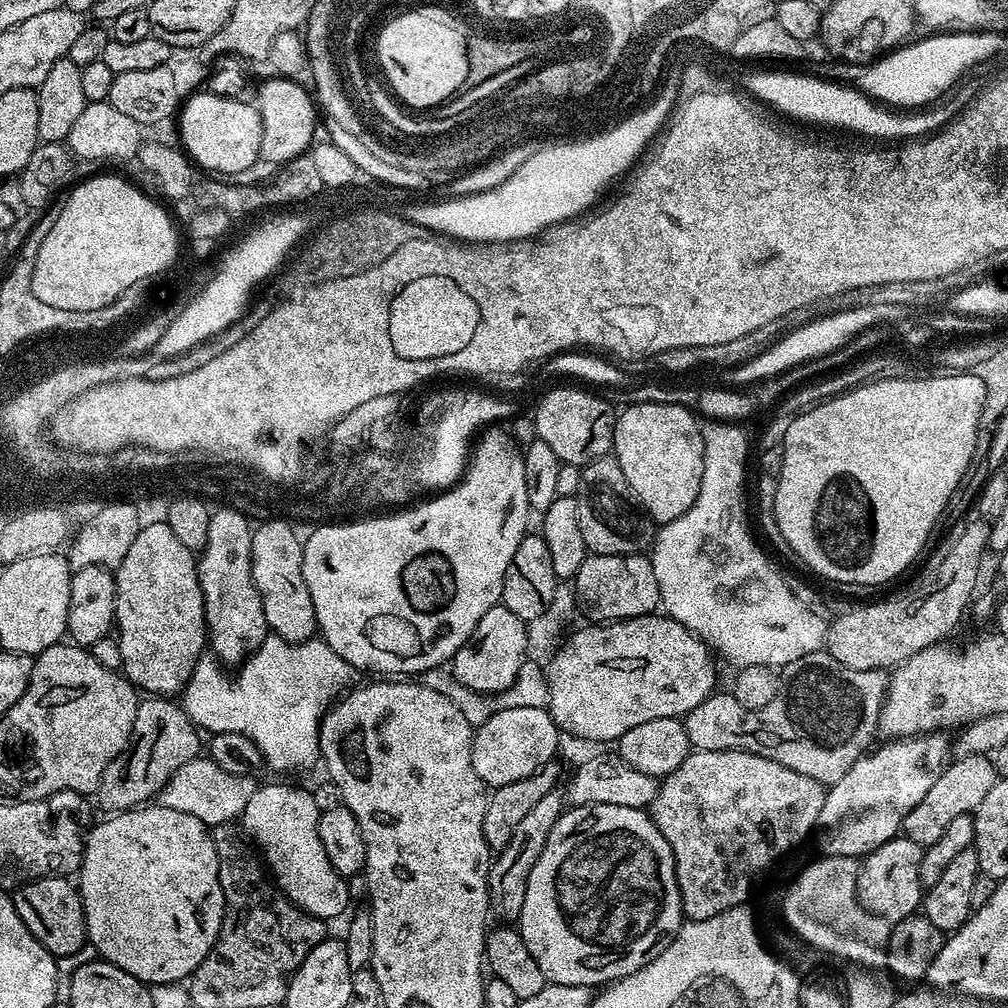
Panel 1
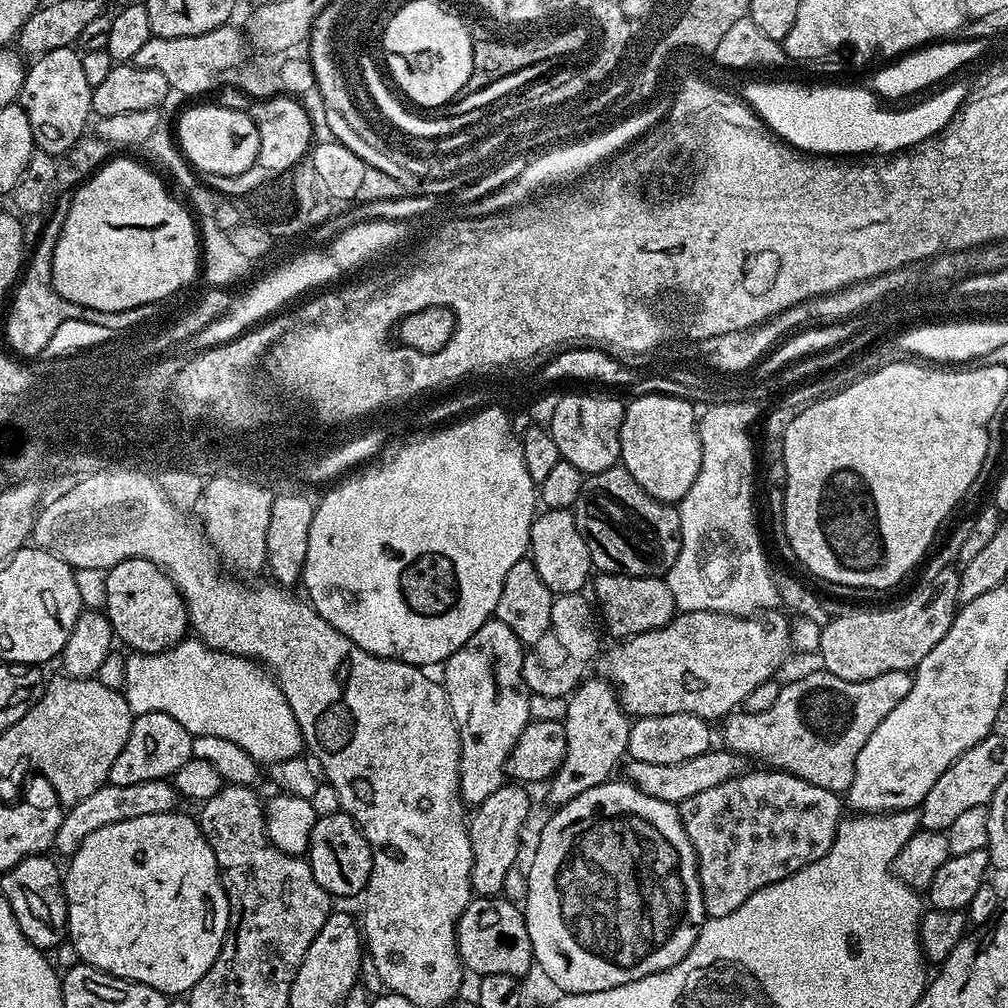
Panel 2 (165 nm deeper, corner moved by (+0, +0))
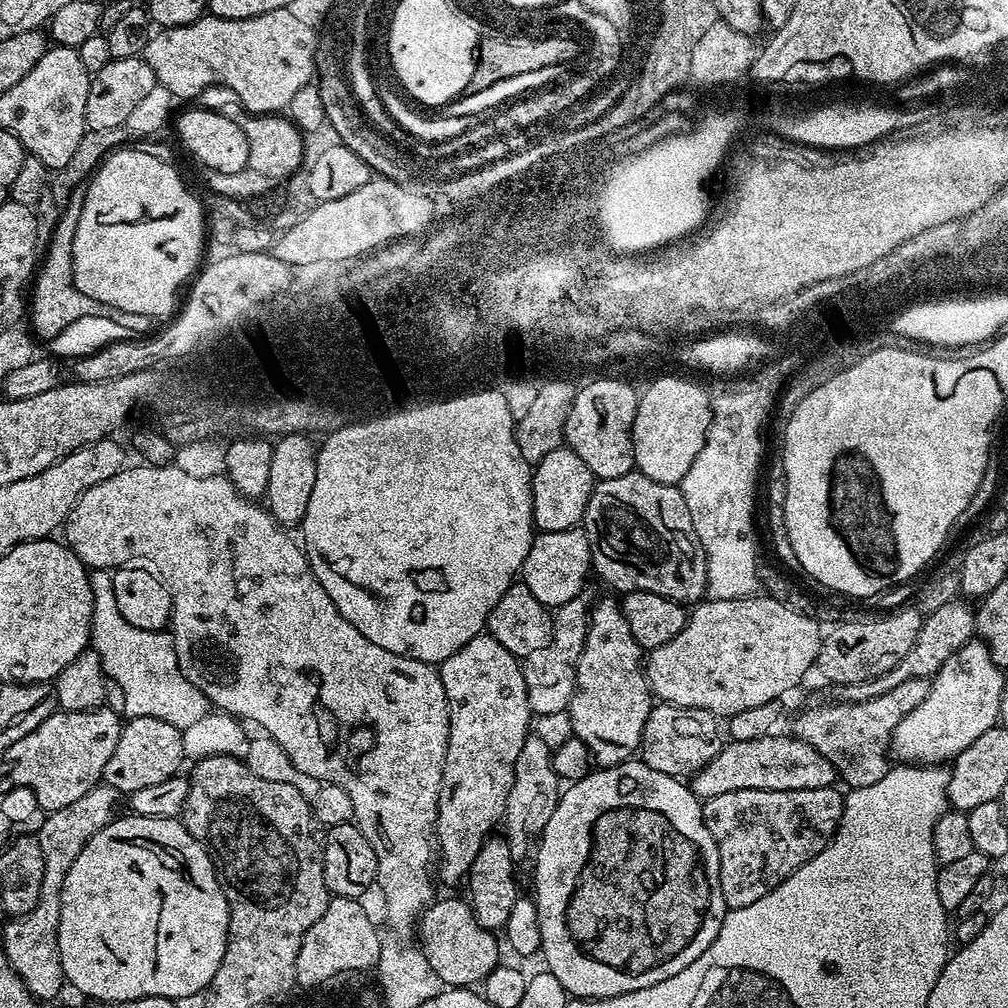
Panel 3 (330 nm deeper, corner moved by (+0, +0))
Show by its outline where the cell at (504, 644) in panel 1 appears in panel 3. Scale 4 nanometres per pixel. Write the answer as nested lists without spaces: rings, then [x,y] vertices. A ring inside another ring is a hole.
[[[493,636],[470,638],[462,650],[442,661],[438,671],[448,699],[450,726],[434,840],[438,845],[439,879],[441,876],[446,883],[456,884],[467,877],[478,850],[493,835],[492,827],[503,821],[507,795],[514,782],[514,764],[534,715],[527,704],[521,661]]]

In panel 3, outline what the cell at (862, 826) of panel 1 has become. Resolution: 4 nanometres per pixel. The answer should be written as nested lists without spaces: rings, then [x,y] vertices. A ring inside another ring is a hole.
[[[973,638],[959,648],[930,680],[930,694],[898,726],[892,735],[890,752],[901,765],[943,765],[955,760],[970,742],[986,730],[997,727],[1000,718],[1005,673],[996,665],[988,645]]]

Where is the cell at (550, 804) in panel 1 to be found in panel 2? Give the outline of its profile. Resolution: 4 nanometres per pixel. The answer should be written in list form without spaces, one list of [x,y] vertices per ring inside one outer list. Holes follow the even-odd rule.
[[[585,679],[576,685],[567,702],[566,718],[562,722],[566,730],[566,758],[562,758],[562,766],[546,784],[552,806],[570,802],[578,794],[586,794],[586,790],[594,790],[594,786],[613,779],[612,771],[619,766],[620,759],[621,764],[625,759],[632,729],[617,689],[607,679]]]

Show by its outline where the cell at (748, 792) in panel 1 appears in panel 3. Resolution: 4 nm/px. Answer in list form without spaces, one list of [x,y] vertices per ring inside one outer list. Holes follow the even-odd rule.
[[[833,786],[831,788],[819,788],[818,790],[730,790],[730,794],[718,794],[718,798],[703,801],[706,830],[710,830],[714,842],[718,846],[720,885],[722,886],[725,909],[741,908],[742,906],[750,906],[750,902],[758,902],[758,898],[762,898],[762,894],[770,894],[770,890],[774,890],[774,886],[778,886],[789,874],[798,870],[798,866],[810,862],[810,858],[814,858],[814,854],[822,854],[822,850],[827,846],[828,841],[838,830],[842,818],[844,796],[838,789],[839,787]]]

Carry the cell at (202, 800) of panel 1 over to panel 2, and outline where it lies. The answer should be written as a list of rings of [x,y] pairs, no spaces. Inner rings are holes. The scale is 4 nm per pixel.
[[[167,779],[134,782],[134,786],[114,786],[103,784],[90,798],[82,798],[82,802],[71,805],[64,812],[64,817],[56,835],[55,851],[60,851],[64,858],[71,858],[78,846],[94,830],[102,830],[102,826],[110,826],[114,822],[126,822],[130,818],[143,818],[146,814],[162,814],[177,811],[178,793],[175,786]]]

